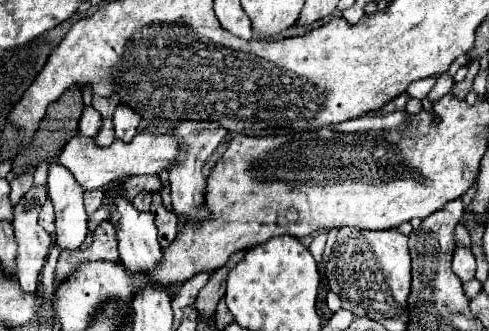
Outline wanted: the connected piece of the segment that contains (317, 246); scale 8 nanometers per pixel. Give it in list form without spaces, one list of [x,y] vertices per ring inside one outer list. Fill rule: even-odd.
[[[320,232],[320,234],[312,240],[312,244],[310,244],[310,252],[312,252],[312,256],[314,260],[316,260],[319,268],[322,266],[322,250],[324,250],[324,244],[326,244],[326,236],[328,236],[326,232]]]

